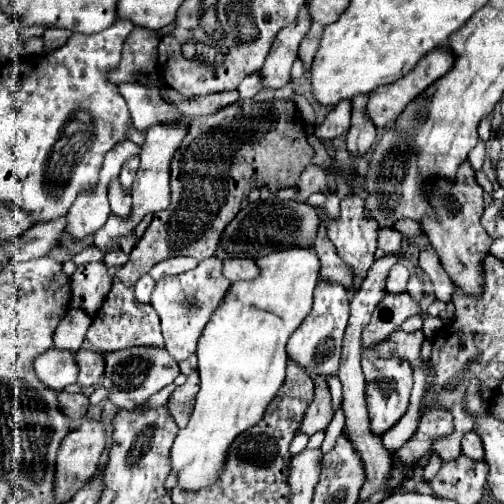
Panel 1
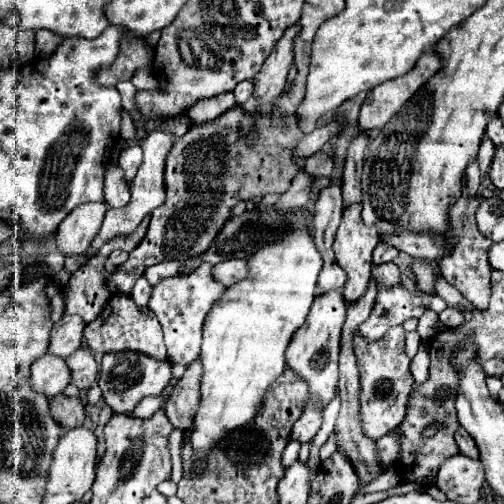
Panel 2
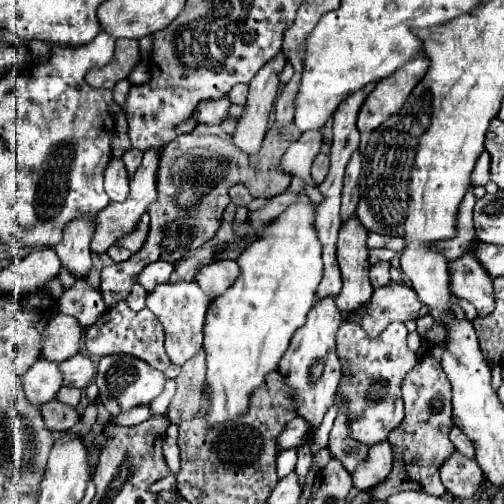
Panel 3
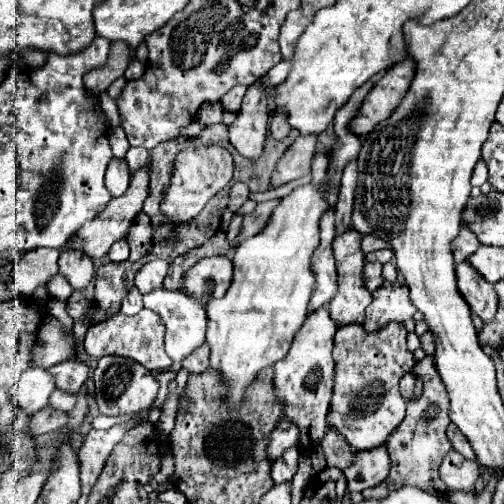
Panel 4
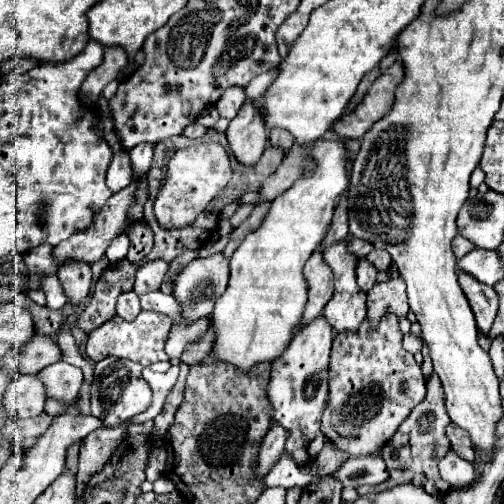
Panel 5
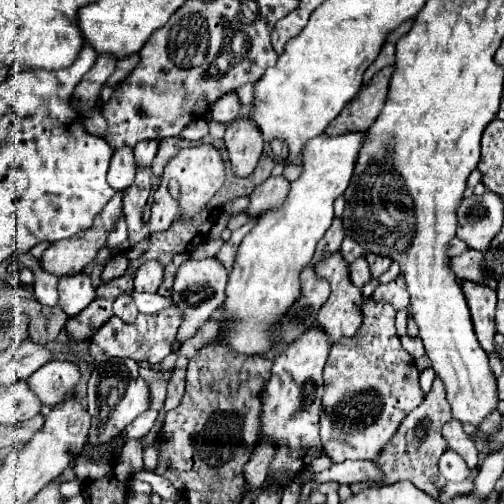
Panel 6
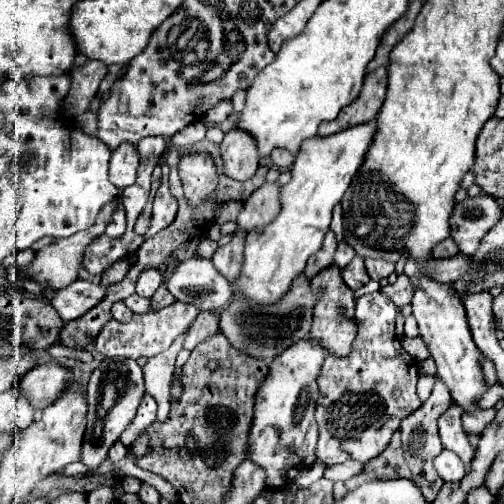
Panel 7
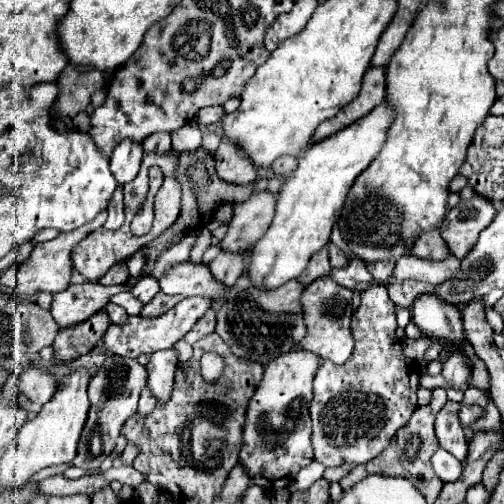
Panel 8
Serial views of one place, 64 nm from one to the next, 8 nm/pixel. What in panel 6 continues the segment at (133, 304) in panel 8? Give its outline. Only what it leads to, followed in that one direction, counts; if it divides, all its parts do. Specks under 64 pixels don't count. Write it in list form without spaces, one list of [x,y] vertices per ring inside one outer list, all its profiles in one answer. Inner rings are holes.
[[[134,292],[132,296],[134,296],[140,312],[158,312],[158,310],[166,310],[166,308],[174,306],[170,296],[160,296],[158,292],[144,292],[144,294]]]

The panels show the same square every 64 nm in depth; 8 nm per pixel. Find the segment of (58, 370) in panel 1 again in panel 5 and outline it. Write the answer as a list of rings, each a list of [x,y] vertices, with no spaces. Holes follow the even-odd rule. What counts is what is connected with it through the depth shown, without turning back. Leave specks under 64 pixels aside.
[[[38,374],[18,376],[6,390],[4,406],[8,418],[30,418],[44,410],[46,386]]]

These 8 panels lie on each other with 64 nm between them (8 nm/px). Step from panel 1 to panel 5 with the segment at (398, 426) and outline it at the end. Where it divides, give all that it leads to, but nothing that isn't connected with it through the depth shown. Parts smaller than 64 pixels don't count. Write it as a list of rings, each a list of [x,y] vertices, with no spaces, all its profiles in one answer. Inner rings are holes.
[[[380,452],[348,458],[334,476],[346,486],[346,488],[360,488],[360,486],[374,486],[382,484],[388,478],[388,468]]]

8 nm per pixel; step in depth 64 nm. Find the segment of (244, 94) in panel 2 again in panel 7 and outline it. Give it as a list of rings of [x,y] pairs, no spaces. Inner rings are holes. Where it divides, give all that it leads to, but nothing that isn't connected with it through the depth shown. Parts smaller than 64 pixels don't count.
[[[222,100],[220,104],[216,104],[214,108],[210,108],[204,116],[202,116],[202,122],[204,124],[220,124],[220,122],[224,122],[226,118],[230,118],[232,116],[232,100]]]

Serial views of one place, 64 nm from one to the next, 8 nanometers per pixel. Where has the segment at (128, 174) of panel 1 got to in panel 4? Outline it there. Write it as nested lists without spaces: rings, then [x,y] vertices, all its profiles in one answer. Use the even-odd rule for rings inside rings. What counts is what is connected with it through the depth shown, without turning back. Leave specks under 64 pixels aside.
[[[130,148],[126,154],[130,172],[136,172],[136,168],[140,168],[140,164],[144,164],[144,160],[150,160],[150,154],[146,148]]]

